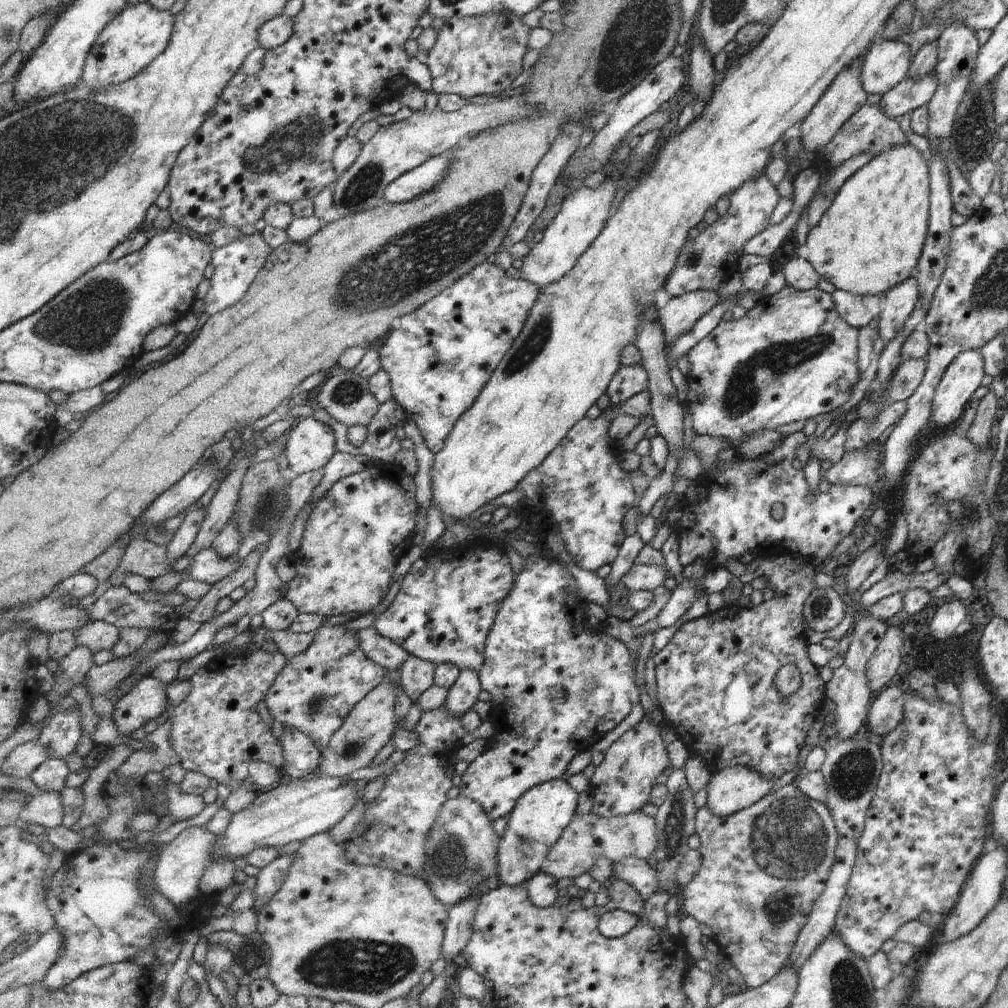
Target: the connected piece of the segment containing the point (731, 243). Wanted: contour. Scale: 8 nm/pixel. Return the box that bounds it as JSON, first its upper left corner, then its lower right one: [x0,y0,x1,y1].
[664,174,780,298]

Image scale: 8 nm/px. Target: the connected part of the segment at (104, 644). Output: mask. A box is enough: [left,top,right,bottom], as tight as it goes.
[75,621,122,654]

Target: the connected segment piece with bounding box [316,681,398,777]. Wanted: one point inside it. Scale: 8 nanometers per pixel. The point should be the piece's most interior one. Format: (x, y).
(370, 725)

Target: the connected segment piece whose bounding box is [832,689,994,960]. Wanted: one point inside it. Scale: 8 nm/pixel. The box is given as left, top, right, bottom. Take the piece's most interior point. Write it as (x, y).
(924, 829)

